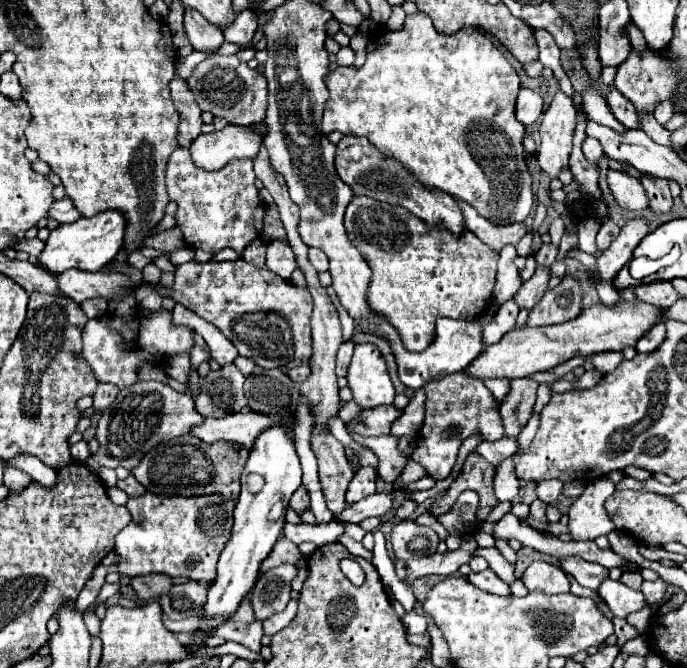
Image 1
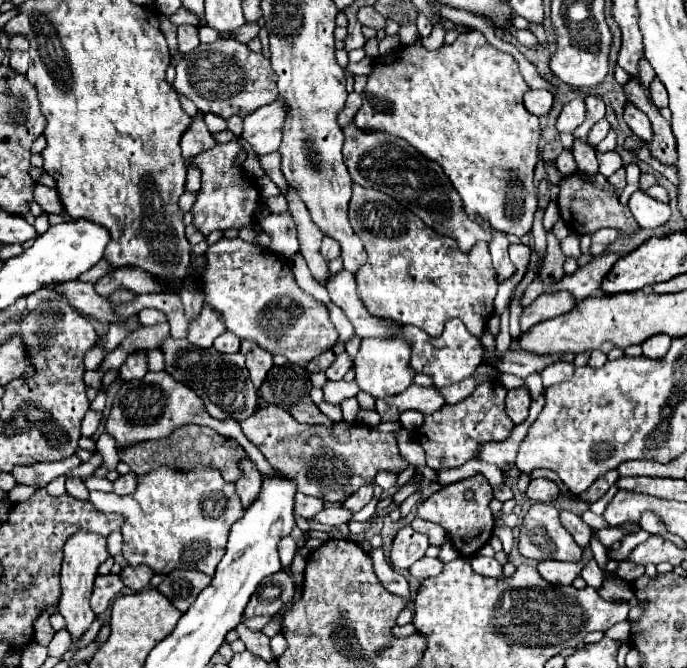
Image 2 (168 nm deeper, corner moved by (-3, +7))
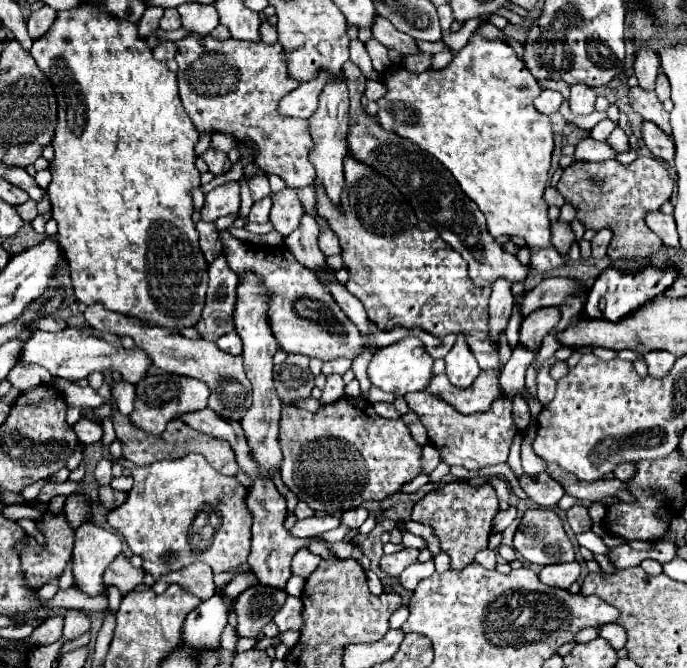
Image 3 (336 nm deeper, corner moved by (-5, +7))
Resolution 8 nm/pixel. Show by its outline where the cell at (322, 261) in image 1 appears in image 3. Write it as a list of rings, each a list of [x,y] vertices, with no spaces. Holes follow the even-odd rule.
[[[322,230],[318,236],[318,244],[320,250],[324,252],[324,256],[332,256],[332,254],[340,254],[340,242],[338,236],[332,230]]]

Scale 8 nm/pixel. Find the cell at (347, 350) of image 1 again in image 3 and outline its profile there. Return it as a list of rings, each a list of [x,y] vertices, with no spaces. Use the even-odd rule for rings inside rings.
[[[334,374],[334,376],[328,376],[326,378],[326,386],[322,388],[322,402],[326,402],[326,404],[330,404],[330,402],[334,402],[336,398],[340,398],[344,394],[344,380],[342,380],[342,376],[338,376],[338,374]]]

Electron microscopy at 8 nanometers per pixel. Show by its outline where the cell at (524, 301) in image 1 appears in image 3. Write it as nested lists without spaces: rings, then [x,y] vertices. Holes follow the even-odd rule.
[[[560,218],[552,220],[552,244],[560,254],[566,254],[574,242],[574,232],[570,228],[570,222],[564,222]]]

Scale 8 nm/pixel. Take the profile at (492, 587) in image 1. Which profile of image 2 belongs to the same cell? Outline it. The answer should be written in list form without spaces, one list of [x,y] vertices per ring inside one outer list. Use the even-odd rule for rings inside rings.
[[[476,556],[472,560],[472,568],[474,572],[478,572],[480,576],[490,576],[490,578],[502,578],[502,564],[496,558],[480,558]]]

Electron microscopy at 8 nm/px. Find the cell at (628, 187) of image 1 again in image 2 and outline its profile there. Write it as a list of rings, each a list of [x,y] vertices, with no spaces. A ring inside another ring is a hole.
[[[636,190],[632,196],[630,196],[630,202],[628,202],[636,222],[644,228],[654,228],[654,226],[660,226],[664,224],[668,218],[670,218],[670,206],[648,196],[646,192],[642,190]]]

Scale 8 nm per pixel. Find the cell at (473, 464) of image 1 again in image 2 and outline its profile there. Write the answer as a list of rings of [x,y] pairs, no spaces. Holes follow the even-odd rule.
[[[474,474],[466,480],[442,486],[438,492],[434,492],[430,498],[426,498],[418,508],[418,516],[440,524],[450,534],[452,544],[458,548],[458,552],[462,556],[474,556],[490,540],[490,536],[494,532],[494,516],[490,514],[490,508],[488,508],[492,498],[494,498],[494,494],[492,494],[488,480],[482,474]],[[466,490],[474,492],[474,500],[464,500]]]

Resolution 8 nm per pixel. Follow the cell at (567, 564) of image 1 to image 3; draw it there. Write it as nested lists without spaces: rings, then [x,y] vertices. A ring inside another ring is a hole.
[[[526,510],[514,534],[514,548],[522,558],[540,566],[574,560],[572,542],[554,510]]]

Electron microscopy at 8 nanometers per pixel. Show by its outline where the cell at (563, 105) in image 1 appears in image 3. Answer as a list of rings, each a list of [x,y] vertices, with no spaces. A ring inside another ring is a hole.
[[[576,84],[570,88],[570,108],[574,114],[590,114],[594,110],[594,100],[596,92],[594,88],[588,88],[584,84]]]

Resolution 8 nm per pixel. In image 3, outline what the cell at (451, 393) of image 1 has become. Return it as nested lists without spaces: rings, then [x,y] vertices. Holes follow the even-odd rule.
[[[414,392],[404,396],[404,400],[408,408],[420,416],[428,430],[430,444],[442,452],[444,462],[464,466],[466,470],[480,470],[484,466],[506,462],[512,438],[516,434],[516,426],[512,422],[512,402],[508,398],[498,398],[490,412],[474,412],[468,416],[456,412],[448,402],[440,400],[440,396],[432,396],[430,392]]]

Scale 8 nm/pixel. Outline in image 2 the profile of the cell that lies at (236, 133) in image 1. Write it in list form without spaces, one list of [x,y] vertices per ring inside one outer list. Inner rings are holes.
[[[266,104],[244,118],[244,132],[240,138],[254,150],[258,156],[276,152],[280,146],[280,128],[286,118],[286,104]]]

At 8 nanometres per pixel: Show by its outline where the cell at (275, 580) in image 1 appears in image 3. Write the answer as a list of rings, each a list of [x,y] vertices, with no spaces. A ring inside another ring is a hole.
[[[256,584],[248,588],[248,592],[242,592],[236,598],[236,608],[234,608],[238,616],[236,634],[246,638],[258,638],[260,630],[282,608],[286,596],[288,594],[284,590],[276,590],[262,584]]]

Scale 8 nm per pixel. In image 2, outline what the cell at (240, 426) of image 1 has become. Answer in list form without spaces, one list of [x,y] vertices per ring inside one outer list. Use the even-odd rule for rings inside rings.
[[[272,404],[260,406],[250,418],[238,424],[274,470],[296,480],[298,492],[322,498],[330,504],[342,504],[362,484],[372,484],[378,470],[402,472],[408,468],[408,462],[398,454],[394,432],[374,432],[362,424],[346,426],[344,422],[336,422],[328,438],[328,428],[300,424],[290,412]]]

